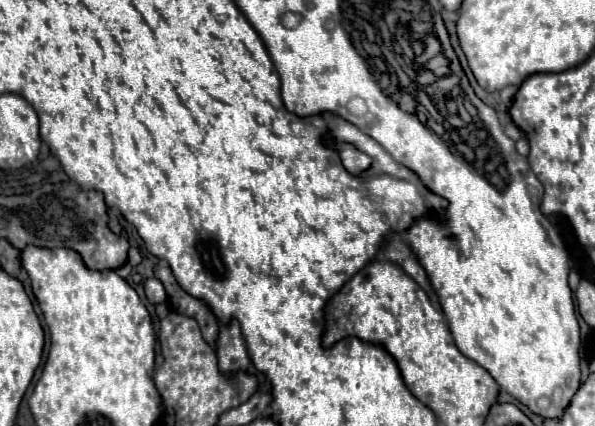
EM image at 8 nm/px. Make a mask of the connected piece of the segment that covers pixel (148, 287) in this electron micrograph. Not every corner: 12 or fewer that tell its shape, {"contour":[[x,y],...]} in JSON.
{"contour":[[145,281],[147,301],[159,305],[167,299],[161,281]]}

